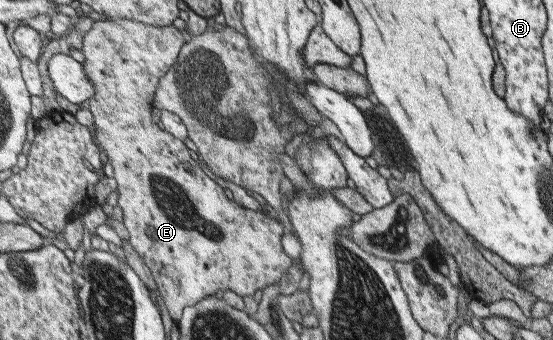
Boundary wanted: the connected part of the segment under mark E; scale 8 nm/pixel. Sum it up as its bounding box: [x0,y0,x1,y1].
[79,18,290,323]

